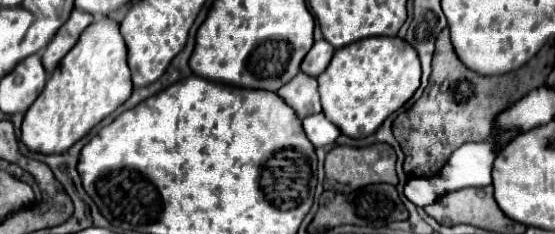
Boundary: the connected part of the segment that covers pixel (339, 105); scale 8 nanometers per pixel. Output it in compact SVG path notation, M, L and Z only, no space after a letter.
M368 37L336 49L330 65L318 75L324 115L348 137L372 135L388 115L398 111L420 87L416 49L400 37Z

